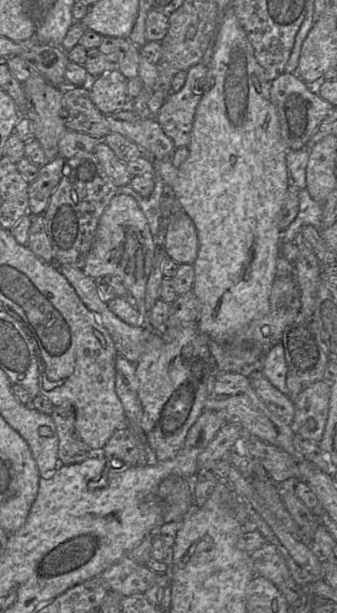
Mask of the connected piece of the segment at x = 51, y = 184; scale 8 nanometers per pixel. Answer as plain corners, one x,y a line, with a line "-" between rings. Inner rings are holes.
56,157
40,167
38,177
29,185
28,213
32,216
42,215
46,210
51,195
62,177
66,159

